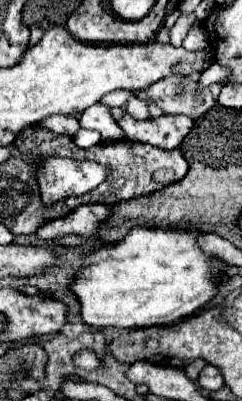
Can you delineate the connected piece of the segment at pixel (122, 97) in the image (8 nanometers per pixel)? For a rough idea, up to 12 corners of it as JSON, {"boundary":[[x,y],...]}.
{"boundary":[[112,91],[102,103],[126,105],[130,91]]}

